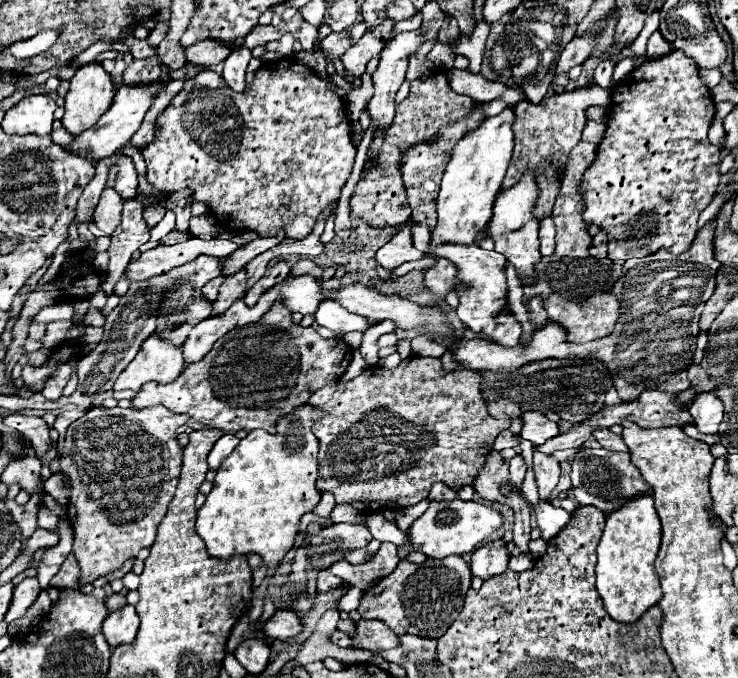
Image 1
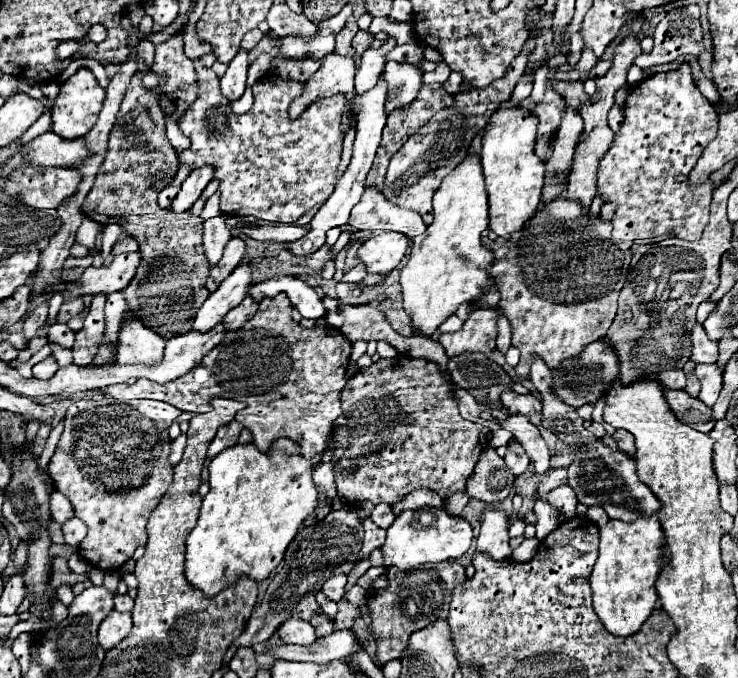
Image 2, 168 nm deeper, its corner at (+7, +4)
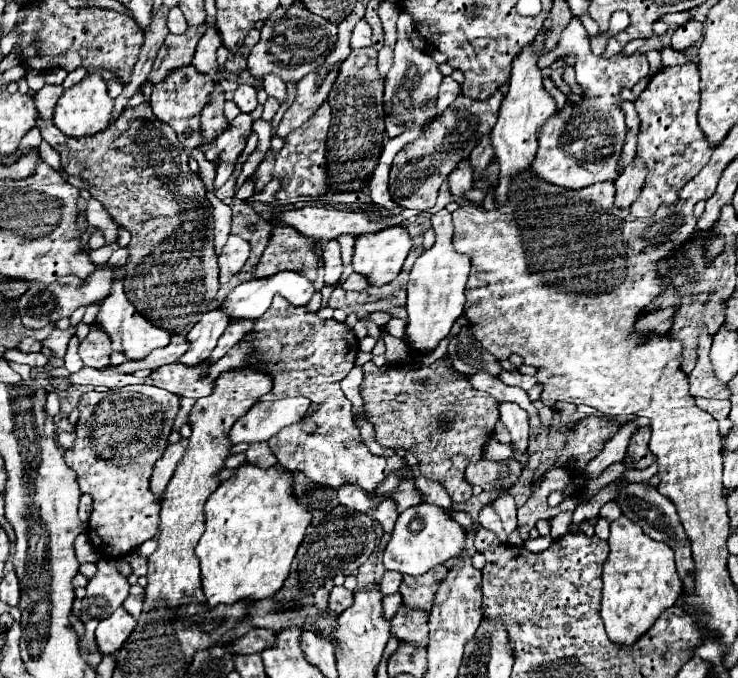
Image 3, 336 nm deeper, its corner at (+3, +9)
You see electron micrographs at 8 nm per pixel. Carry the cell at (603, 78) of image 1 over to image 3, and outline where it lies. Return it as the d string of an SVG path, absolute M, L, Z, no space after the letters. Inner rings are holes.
M689 19L685 25L677 27L671 33L671 47L675 51L685 51L691 45L697 45L703 37L703 25L697 19Z

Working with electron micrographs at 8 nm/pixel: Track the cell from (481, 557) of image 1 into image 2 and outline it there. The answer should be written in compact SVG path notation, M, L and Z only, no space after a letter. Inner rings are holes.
M485 510L481 514L481 532L477 538L477 550L489 554L495 560L511 558L509 516L505 510Z

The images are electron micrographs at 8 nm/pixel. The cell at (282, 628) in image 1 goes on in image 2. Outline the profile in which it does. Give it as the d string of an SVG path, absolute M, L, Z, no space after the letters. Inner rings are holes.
M291 618L289 622L285 622L283 626L279 626L277 634L281 636L281 640L285 644L299 644L299 646L311 646L317 636L315 636L315 628L305 622L305 620L297 620L297 618Z

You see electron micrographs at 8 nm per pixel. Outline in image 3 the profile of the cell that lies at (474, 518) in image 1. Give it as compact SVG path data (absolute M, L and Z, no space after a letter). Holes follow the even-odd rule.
M419 503L405 509L397 517L391 539L383 551L383 563L387 569L403 575L423 575L435 565L461 555L465 549L465 541L467 531L457 521L453 521L445 509L437 509L437 505L429 503Z

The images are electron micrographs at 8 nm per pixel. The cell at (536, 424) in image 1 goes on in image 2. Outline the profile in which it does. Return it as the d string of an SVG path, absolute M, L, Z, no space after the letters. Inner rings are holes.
M505 390L505 394L501 394L501 402L509 406L509 410L525 414L533 424L541 424L541 400L537 396Z

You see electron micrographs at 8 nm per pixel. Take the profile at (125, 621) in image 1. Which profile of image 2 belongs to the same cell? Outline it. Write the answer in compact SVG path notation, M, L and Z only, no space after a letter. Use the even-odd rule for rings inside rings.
M113 610L99 626L99 644L103 650L115 648L129 632L131 632L131 614L129 612L117 612Z

